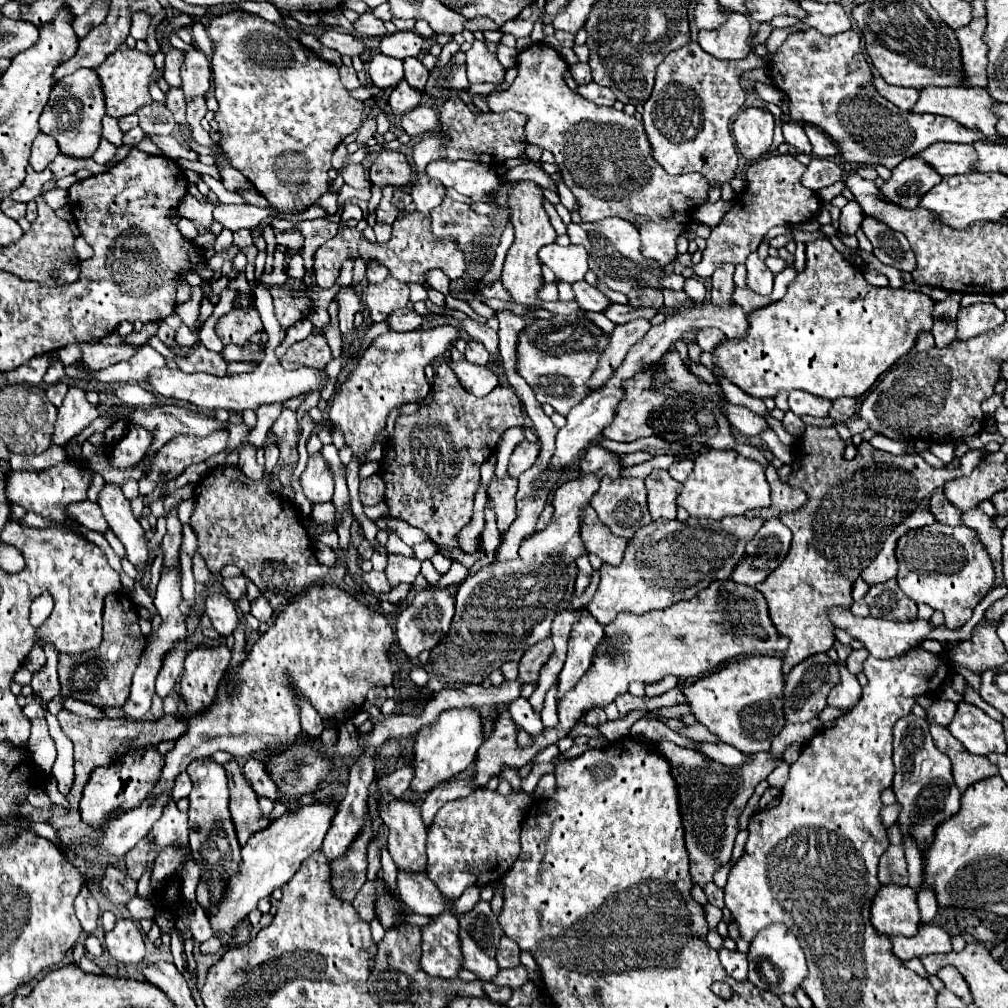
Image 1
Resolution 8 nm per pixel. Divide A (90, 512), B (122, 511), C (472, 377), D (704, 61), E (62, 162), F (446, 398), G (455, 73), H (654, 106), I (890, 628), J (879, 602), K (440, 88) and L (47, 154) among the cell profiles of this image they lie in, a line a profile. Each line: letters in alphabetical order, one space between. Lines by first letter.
A
B
C
D H
E
F
G K
I
J
L

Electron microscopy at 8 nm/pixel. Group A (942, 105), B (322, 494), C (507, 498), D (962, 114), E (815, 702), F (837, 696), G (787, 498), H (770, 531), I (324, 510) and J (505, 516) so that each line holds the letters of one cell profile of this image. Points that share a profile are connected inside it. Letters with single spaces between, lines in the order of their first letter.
A D
B
C J
E
F
G
H
I

